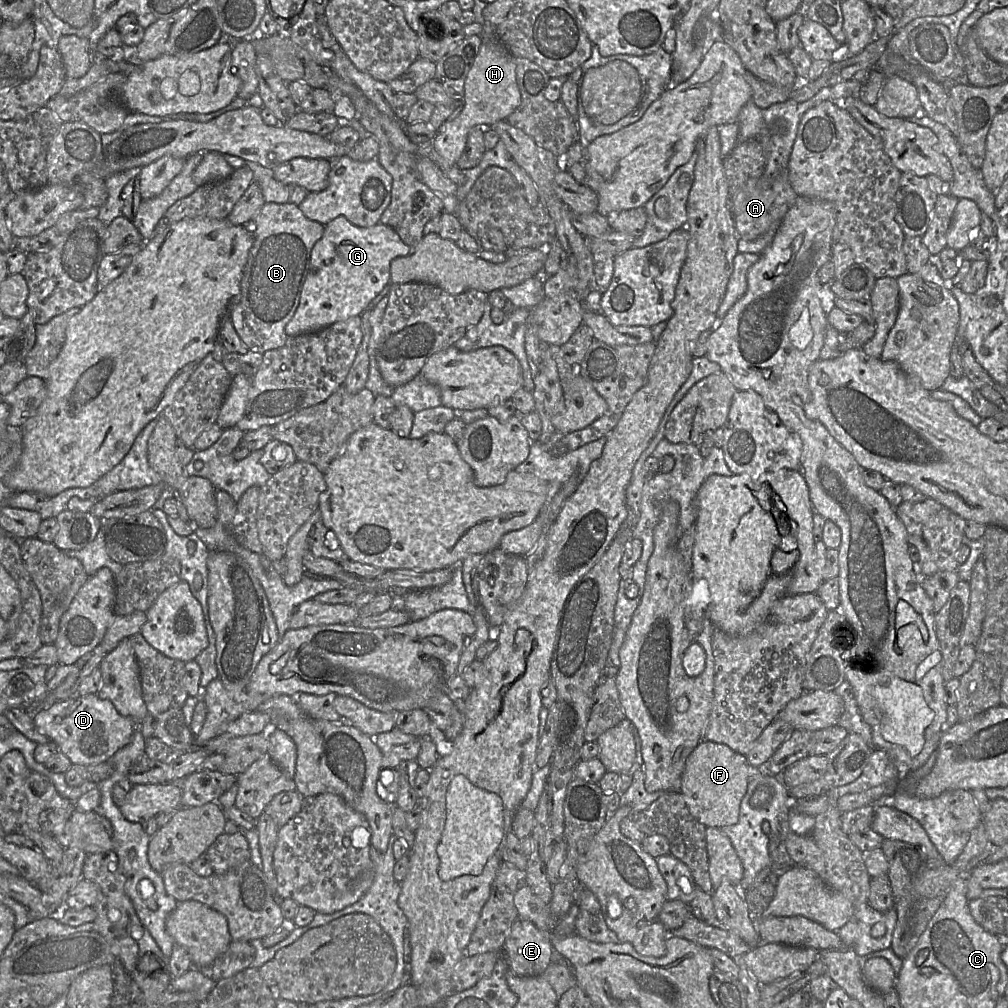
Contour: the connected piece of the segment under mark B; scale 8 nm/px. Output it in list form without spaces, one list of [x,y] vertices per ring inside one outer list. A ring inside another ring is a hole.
[[[266,202],[246,229],[253,234],[254,243],[241,279],[241,299],[230,319],[249,349],[265,353],[284,346],[288,340],[285,327],[299,306],[311,252],[323,236],[325,225],[307,218],[292,202]]]

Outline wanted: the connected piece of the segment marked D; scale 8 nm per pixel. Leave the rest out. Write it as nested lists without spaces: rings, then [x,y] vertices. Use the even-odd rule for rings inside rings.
[[[97,694],[75,696],[54,703],[48,709],[33,713],[33,720],[39,732],[54,741],[72,764],[82,765],[110,760],[139,729],[137,722],[121,715],[110,700],[101,699]]]

